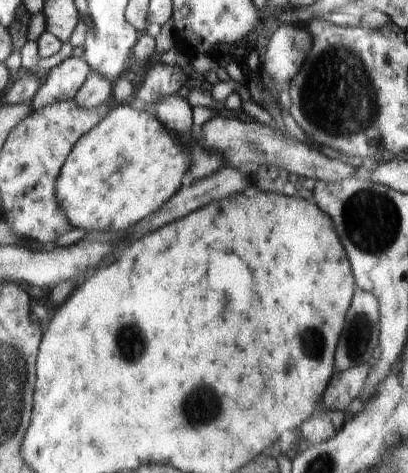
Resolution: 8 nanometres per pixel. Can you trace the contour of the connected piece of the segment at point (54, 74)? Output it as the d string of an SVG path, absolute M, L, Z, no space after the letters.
M71 56L56 65L30 101L29 114L58 102L73 100L90 74L83 58Z

